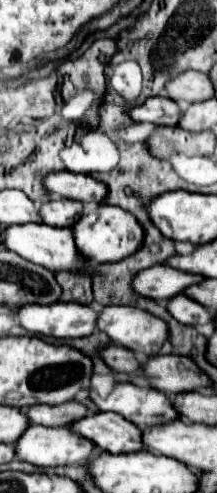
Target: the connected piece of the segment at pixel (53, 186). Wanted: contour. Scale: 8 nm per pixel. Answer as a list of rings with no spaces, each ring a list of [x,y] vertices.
[[[67,170],[61,172],[49,172],[43,178],[43,186],[51,194],[65,196],[69,200],[79,200],[83,204],[87,202],[103,202],[107,194],[107,186],[87,174],[73,174]]]

